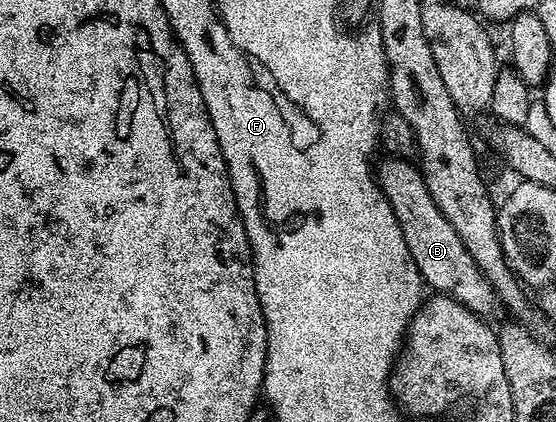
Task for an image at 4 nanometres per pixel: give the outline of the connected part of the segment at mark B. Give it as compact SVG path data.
M386 156L382 165L375 169L377 186L382 195L391 203L391 211L399 223L399 231L403 231L403 239L407 243L407 251L421 273L422 282L433 288L437 295L453 297L472 313L486 319L492 318L493 308L498 308L499 298L491 287L491 283L479 271L475 259L471 259L471 251L463 247L463 239L459 239L459 231L447 223L443 211L435 207L435 199L427 191L427 183L420 168L412 160L402 157Z

